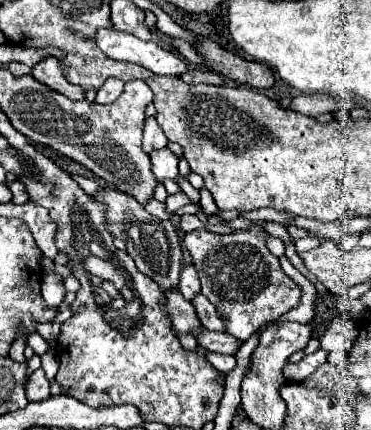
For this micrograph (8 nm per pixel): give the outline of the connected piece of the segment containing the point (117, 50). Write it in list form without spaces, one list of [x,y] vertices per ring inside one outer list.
[[[100,29],[96,33],[96,45],[110,57],[118,61],[130,61],[146,67],[156,75],[174,75],[180,77],[186,73],[188,63],[178,53],[152,43],[122,33],[118,29]]]

